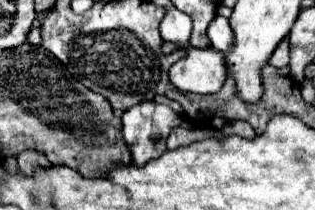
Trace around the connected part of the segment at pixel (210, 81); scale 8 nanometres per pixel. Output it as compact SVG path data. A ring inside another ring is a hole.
M186 49L186 59L170 67L170 81L182 93L216 93L226 79L226 65L222 51Z

